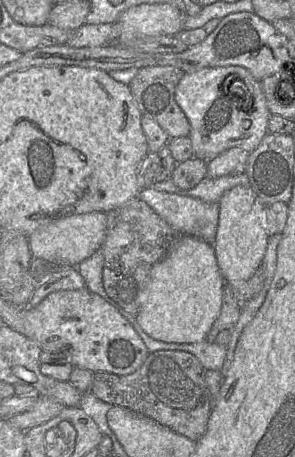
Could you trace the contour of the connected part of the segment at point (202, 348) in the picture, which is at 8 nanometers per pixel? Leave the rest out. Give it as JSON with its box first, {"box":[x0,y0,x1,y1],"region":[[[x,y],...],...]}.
{"box":[116,306,226,370],"region":[[[120,306],[116,310],[132,325],[149,352],[156,350],[182,350],[192,353],[205,370],[221,370],[226,355],[226,346],[206,339],[195,343],[167,343],[150,337],[140,326],[136,317],[131,316]]]}

